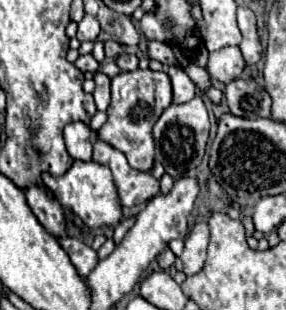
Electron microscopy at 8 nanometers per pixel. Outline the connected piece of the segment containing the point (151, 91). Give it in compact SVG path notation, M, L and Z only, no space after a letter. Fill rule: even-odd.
M133 70L121 72L111 80L111 104L107 108L107 122L97 132L99 140L111 144L123 152L135 170L153 168L153 138L151 128L159 114L171 104L171 82L165 72L153 70Z

